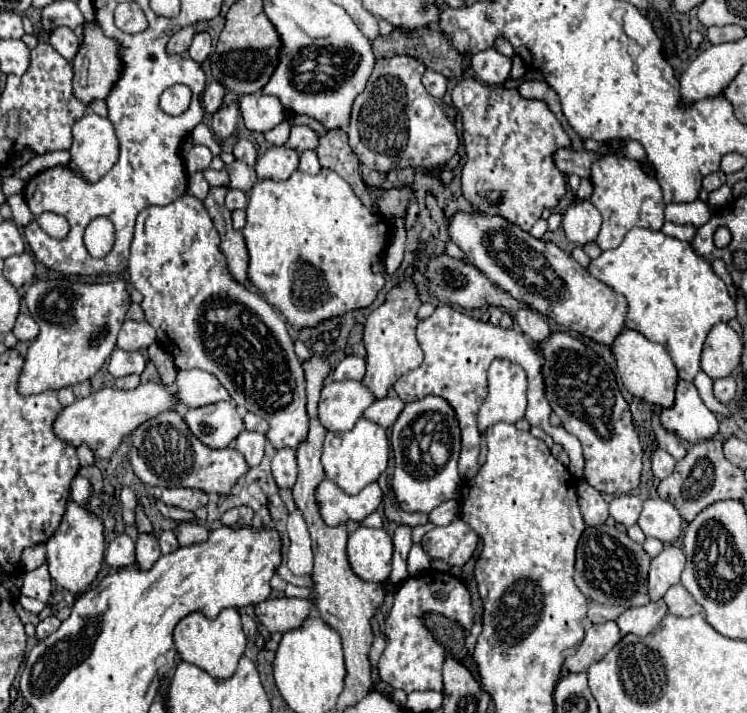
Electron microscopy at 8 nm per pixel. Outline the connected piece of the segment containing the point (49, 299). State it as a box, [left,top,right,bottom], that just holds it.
[19,276,131,396]

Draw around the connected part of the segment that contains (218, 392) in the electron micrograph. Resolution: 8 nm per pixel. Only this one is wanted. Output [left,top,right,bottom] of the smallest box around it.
[175,370,231,408]

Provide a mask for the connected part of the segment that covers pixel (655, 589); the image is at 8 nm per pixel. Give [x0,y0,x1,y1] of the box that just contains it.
[649,544,685,600]

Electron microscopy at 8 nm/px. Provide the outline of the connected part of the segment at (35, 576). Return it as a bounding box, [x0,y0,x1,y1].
[21,564,51,604]

